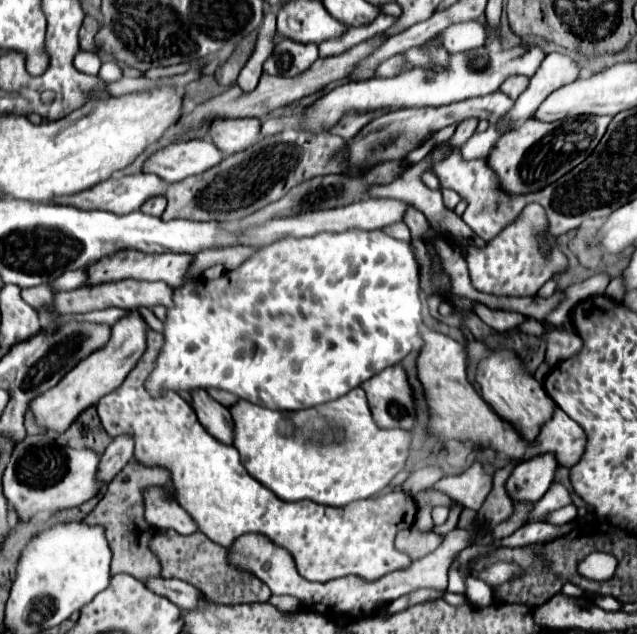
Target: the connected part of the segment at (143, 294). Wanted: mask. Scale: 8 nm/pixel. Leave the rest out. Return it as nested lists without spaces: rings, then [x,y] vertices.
[[[122,279],[122,281],[110,281],[100,285],[86,285],[78,287],[74,291],[62,291],[56,297],[56,309],[60,315],[68,313],[90,313],[98,309],[108,307],[120,307],[120,309],[138,309],[146,307],[152,309],[154,305],[172,305],[172,287],[164,281],[138,281],[138,279]]]

